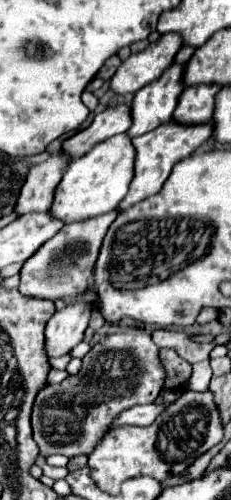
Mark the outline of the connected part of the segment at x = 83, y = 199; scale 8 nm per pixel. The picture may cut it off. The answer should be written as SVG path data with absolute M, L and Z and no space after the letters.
M116 134L96 144L82 158L70 162L60 184L56 186L50 214L64 224L70 224L112 212L128 192L130 180L134 176L134 154L136 152L130 138L126 138L126 134Z

